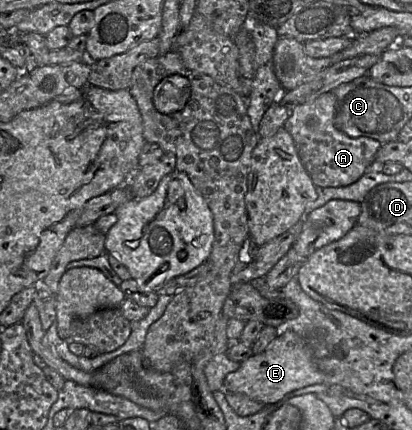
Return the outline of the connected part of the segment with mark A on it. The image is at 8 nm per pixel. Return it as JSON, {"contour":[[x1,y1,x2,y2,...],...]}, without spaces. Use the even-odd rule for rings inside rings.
{"contour":[[332,91,321,94,315,100,297,104,291,107,290,115,284,123,284,128,292,136,300,160,317,187,344,187,360,179,375,161,381,143,369,137,352,138,336,128,334,118,337,107,337,98]]}

